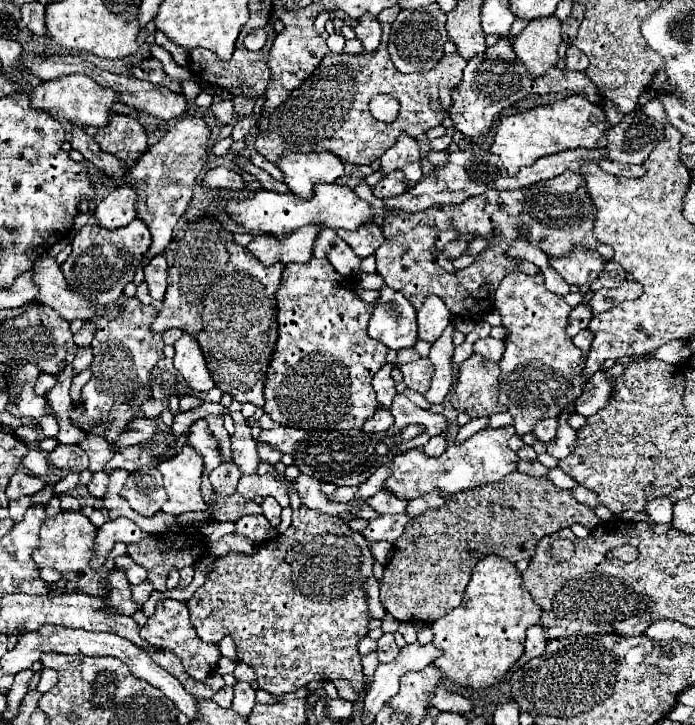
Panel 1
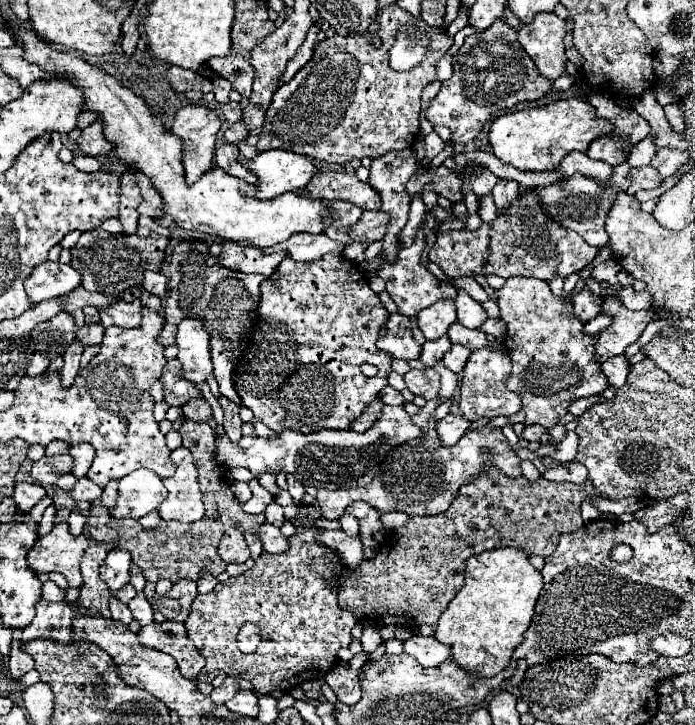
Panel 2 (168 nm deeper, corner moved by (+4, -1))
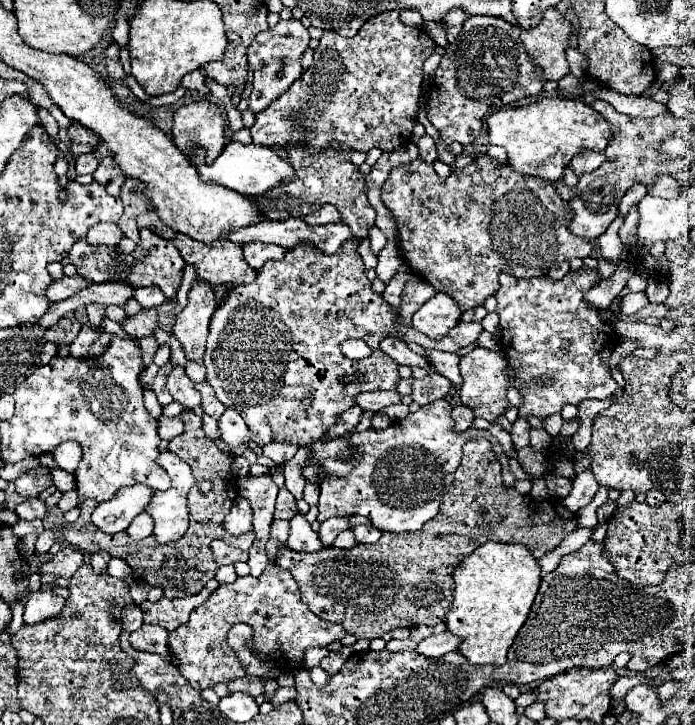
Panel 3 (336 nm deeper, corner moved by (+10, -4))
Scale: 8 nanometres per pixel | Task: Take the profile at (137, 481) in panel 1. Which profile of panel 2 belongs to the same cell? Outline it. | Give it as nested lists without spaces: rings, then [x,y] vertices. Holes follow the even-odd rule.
[[[138,469],[118,481],[118,503],[112,511],[112,517],[140,519],[158,509],[164,499],[166,487],[162,479],[148,469]]]

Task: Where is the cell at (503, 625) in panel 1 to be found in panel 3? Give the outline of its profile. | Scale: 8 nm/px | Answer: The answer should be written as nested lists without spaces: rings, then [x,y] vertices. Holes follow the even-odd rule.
[[[486,542],[478,546],[470,556],[466,556],[454,570],[454,602],[450,612],[446,614],[446,626],[448,632],[460,636],[464,642],[458,646],[458,650],[468,658],[472,664],[504,664],[506,654],[526,622],[530,608],[534,604],[538,586],[540,586],[540,566],[538,560],[530,554],[530,550],[524,544],[500,544],[500,542]]]

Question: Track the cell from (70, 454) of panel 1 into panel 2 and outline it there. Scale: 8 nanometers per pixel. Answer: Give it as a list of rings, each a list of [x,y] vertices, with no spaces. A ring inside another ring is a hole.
[[[44,455],[40,461],[32,465],[30,475],[36,479],[40,485],[54,485],[62,475],[72,473],[74,459],[70,455]]]

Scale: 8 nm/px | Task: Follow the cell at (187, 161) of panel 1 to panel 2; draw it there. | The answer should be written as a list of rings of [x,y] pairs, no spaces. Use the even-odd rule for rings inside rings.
[[[186,105],[174,117],[170,133],[182,139],[182,163],[186,179],[192,179],[192,183],[212,169],[212,153],[218,129],[218,113],[204,105]]]

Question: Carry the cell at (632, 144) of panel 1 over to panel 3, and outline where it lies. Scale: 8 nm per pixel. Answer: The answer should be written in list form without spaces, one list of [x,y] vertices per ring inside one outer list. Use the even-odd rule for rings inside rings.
[[[580,152],[572,158],[570,168],[574,170],[576,176],[582,176],[584,172],[596,170],[600,164],[604,164],[604,154],[602,152]]]

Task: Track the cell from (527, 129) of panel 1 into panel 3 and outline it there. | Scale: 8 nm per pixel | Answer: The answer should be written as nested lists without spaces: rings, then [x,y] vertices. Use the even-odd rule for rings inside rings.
[[[542,98],[542,100],[536,100],[536,102],[528,104],[528,106],[506,108],[506,110],[494,112],[488,118],[488,136],[490,136],[490,144],[504,146],[508,150],[508,162],[518,172],[530,174],[530,176],[540,176],[540,178],[544,178],[548,182],[558,182],[558,180],[564,178],[564,168],[570,164],[570,160],[576,154],[586,152],[586,150],[602,152],[606,148],[606,144],[612,138],[612,126],[610,126],[610,122],[606,122],[596,110],[592,110],[582,100]]]

